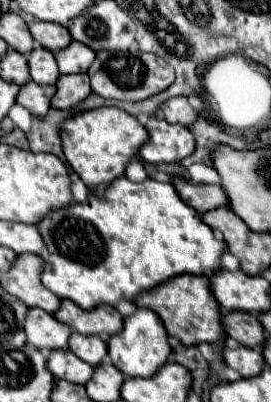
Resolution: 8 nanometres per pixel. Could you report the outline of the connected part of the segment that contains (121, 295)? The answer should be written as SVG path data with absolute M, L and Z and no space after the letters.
M121 176L105 188L91 190L87 202L69 204L57 212L45 216L37 226L45 242L45 266L41 270L41 282L59 298L69 298L83 310L91 310L99 304L117 306L121 300L133 300L139 292L151 290L153 286L179 276L179 274L201 274L203 268L219 270L223 240L217 240L213 230L201 222L201 216L183 204L171 182L143 180L131 182Z

